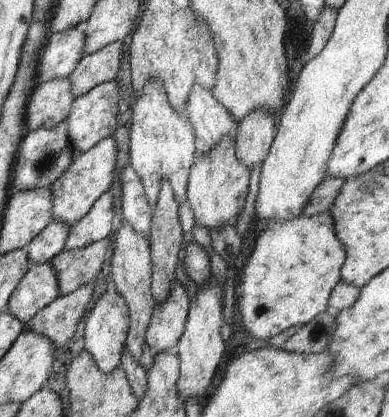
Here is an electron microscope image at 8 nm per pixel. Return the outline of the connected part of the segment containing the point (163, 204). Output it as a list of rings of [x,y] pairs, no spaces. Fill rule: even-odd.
[[[163,179],[159,187],[158,199],[153,207],[151,236],[149,239],[153,267],[151,292],[156,302],[161,302],[169,296],[171,283],[176,281],[174,270],[180,262],[178,253],[180,253],[180,245],[183,242],[182,226],[180,225],[180,220],[178,220],[178,204],[171,185],[167,182],[167,179]]]

